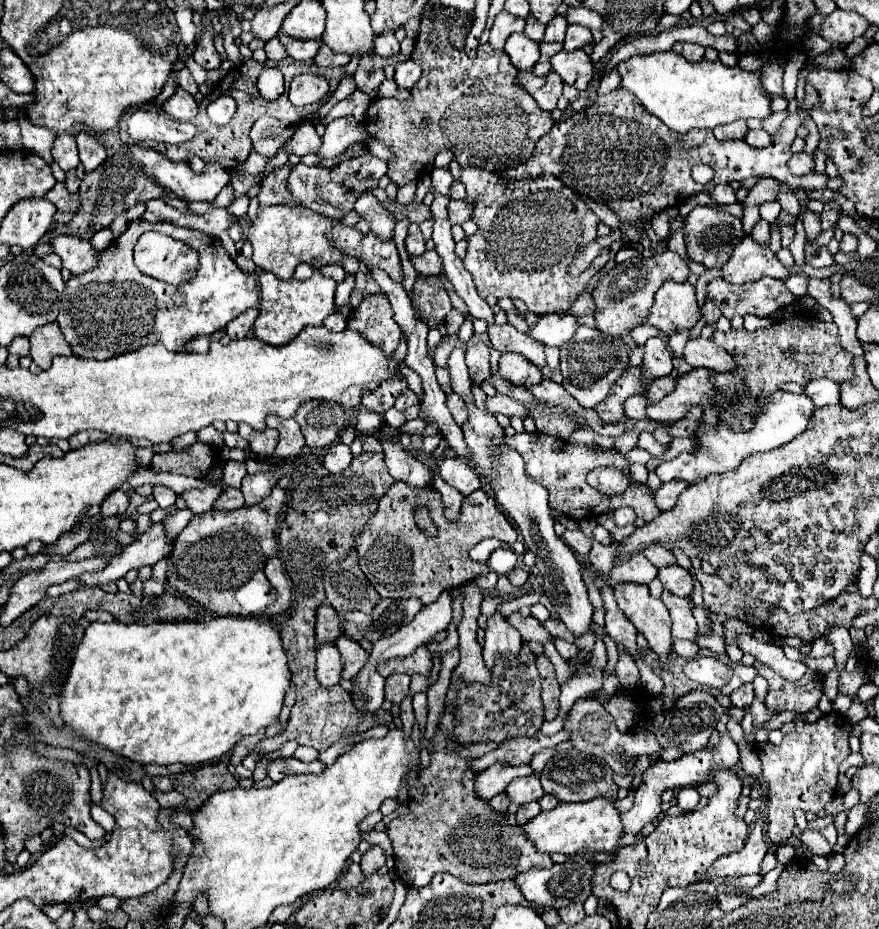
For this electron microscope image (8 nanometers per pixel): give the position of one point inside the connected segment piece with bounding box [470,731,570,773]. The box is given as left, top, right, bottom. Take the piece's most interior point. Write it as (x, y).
(516, 751)

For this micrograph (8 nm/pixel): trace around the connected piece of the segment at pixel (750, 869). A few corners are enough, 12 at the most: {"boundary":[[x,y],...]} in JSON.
{"boundary":[[754,827],[746,845],[716,859],[700,881],[760,873],[768,847]]}

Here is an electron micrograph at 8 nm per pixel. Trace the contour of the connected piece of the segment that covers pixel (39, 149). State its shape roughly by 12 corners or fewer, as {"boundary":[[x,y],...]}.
{"boundary":[[22,113],[18,123],[22,143],[28,151],[40,155],[52,165],[54,133],[34,125]]}

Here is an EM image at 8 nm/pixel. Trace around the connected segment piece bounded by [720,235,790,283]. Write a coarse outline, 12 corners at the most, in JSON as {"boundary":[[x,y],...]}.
{"boundary":[[750,235],[720,271],[728,283],[764,275],[780,281],[790,271]]}

